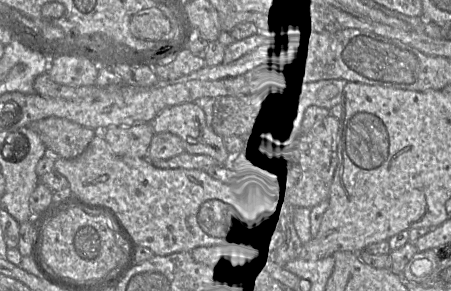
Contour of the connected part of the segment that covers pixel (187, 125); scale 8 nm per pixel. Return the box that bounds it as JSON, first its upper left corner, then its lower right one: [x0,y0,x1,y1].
[149,102,236,167]

